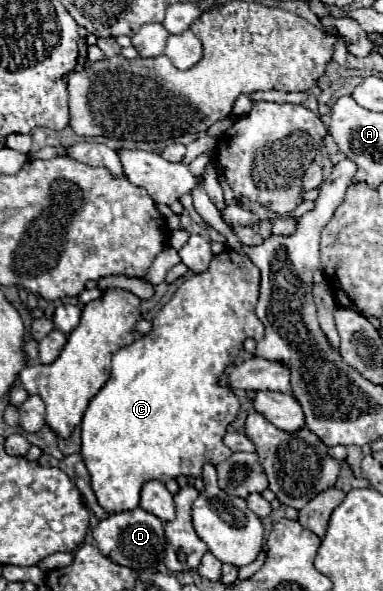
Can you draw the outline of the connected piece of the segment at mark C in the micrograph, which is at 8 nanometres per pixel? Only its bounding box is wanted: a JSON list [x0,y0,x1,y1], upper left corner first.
[82,248,264,512]

